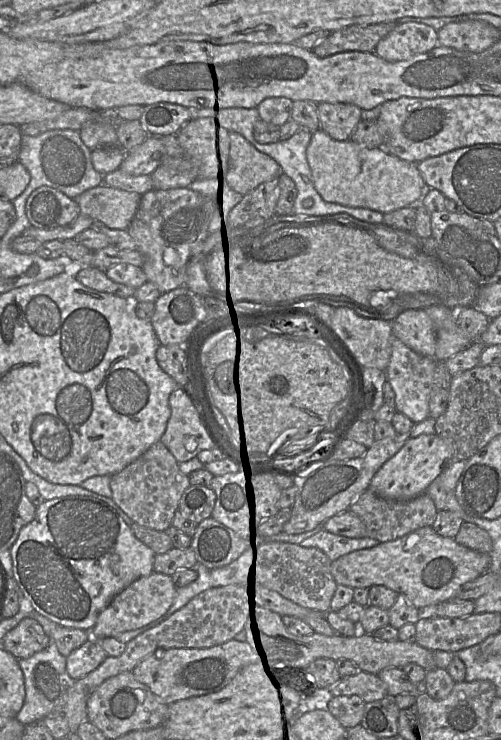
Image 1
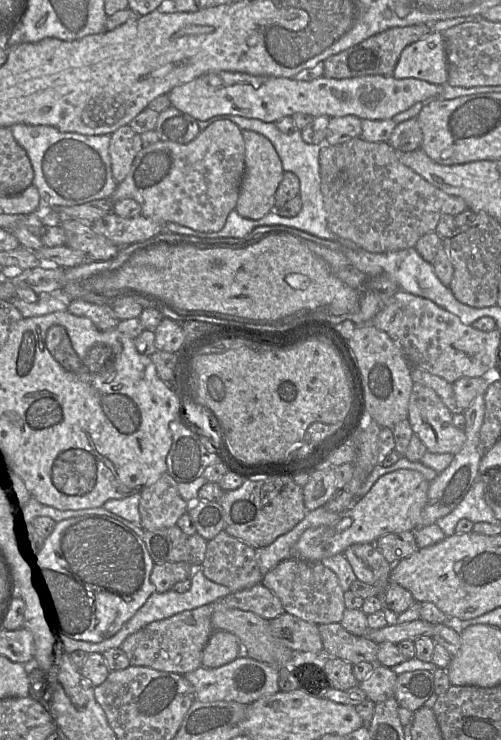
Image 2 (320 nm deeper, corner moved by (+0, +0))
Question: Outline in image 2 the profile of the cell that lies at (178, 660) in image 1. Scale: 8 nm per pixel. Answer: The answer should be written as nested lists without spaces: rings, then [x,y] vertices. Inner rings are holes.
[[[240,654],[233,661],[216,668],[200,666],[184,675],[194,688],[195,700],[201,702],[233,701],[246,706],[258,699],[279,692],[278,668]]]

